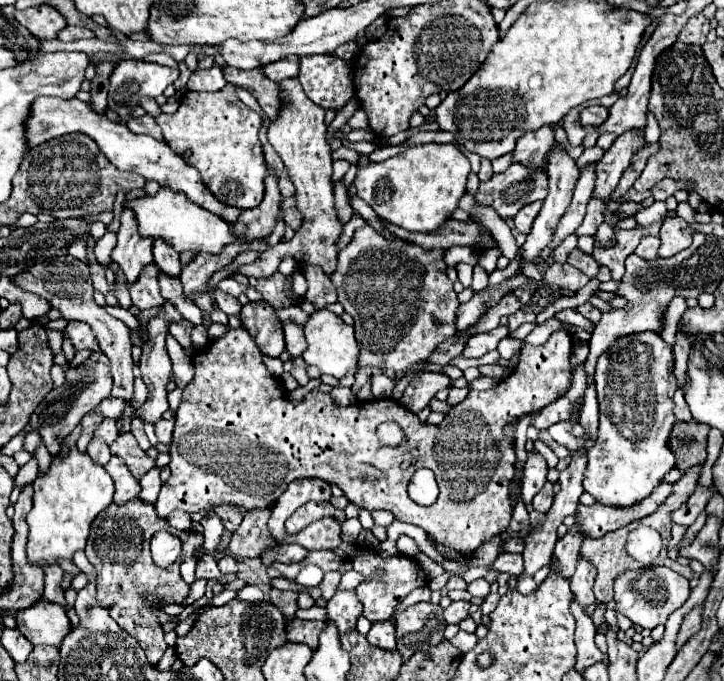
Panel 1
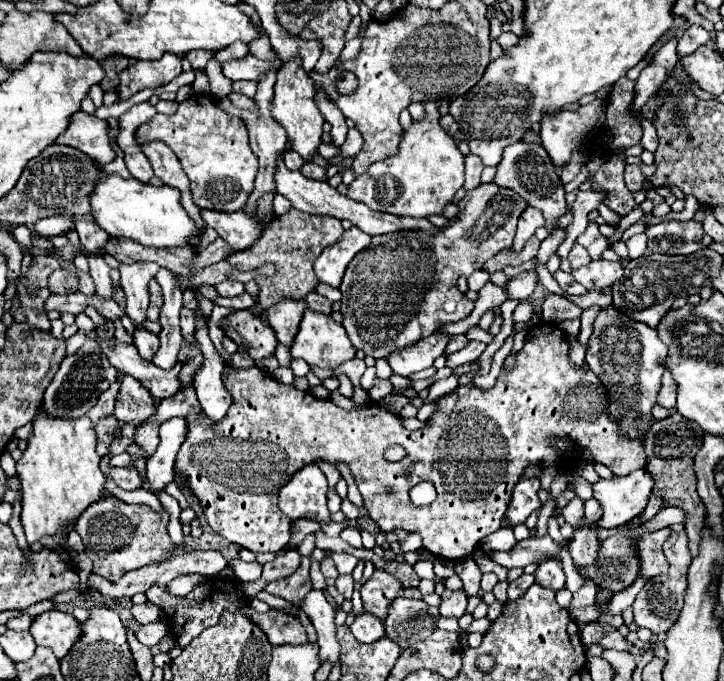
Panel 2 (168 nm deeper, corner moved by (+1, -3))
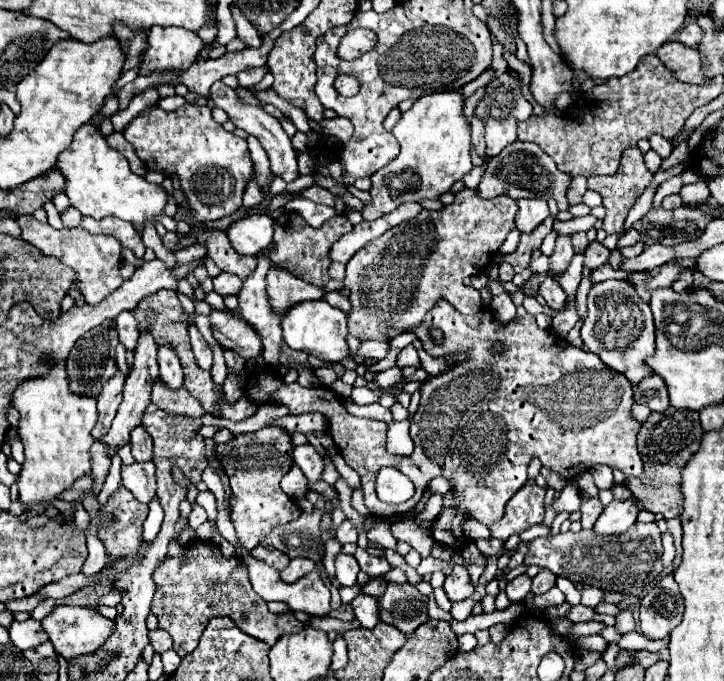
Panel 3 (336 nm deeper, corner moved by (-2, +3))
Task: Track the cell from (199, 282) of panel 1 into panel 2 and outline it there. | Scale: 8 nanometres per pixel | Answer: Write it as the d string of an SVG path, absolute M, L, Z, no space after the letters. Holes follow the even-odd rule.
M291 208L287 214L283 216L275 216L269 224L269 228L265 228L261 240L257 240L257 246L249 248L249 252L235 252L227 258L227 262L231 266L235 266L241 272L247 270L257 270L263 264L271 262L275 264L275 274L273 276L257 276L257 284L259 284L259 304L261 308L271 308L277 300L285 298L285 296L293 296L293 298L305 298L309 292L315 290L315 286L319 284L315 270L313 270L313 262L317 260L317 256L331 244L335 244L343 234L343 226L341 220L333 218L333 216L313 216L313 214L305 214L305 212L297 212L295 208Z

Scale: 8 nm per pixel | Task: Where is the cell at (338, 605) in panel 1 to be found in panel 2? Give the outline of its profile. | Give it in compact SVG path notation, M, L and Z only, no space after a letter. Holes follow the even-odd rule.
M345 574L345 576L339 576L339 578L337 578L337 584L335 584L335 586L337 586L337 590L345 596L345 600L351 600L353 584L355 584L355 582L353 582L353 578L351 578L349 574Z

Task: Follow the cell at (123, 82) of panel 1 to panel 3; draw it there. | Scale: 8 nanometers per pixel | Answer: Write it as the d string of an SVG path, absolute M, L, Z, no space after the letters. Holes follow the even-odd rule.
M152 26L148 32L148 48L140 60L140 74L148 76L152 72L168 70L188 70L196 60L202 42L196 32L184 28L162 28Z

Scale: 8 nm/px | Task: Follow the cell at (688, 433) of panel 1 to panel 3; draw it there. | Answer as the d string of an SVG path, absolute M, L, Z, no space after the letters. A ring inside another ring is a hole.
M670 406L664 412L652 412L638 432L638 450L644 460L644 474L640 478L628 478L628 488L636 498L640 498L642 506L654 514L662 514L666 520L680 518L684 508L684 498L680 490L682 470L688 460L700 448L704 430L700 426L700 418L694 410L676 410Z

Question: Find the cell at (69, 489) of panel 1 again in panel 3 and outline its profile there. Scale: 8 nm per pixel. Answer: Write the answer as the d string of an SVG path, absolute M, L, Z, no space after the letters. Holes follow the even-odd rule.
M56 362L46 376L22 382L12 396L12 404L20 412L18 432L26 454L18 474L18 500L28 506L24 516L32 518L44 514L78 478L92 474L90 446L94 436L90 432L96 426L98 408L94 398L80 398L68 390L64 362Z

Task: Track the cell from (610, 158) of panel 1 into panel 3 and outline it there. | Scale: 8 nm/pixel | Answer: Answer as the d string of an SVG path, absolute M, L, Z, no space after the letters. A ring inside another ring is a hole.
M566 234L566 236L558 236L554 254L550 256L550 272L554 272L554 274L564 272L564 270L568 268L568 264L570 264L572 258L574 258L574 250L572 250L570 234Z

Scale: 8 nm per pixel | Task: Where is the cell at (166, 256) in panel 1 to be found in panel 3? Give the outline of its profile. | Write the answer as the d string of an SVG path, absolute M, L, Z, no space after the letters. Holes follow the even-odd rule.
M164 344L158 348L158 366L160 366L160 380L166 382L170 388L182 386L182 366L180 358L176 354L176 348L172 344Z

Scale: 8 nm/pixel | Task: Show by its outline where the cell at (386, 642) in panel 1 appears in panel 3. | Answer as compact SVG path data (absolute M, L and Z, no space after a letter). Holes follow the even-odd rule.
M356 596L352 600L352 606L354 606L354 614L356 614L356 620L360 622L362 628L372 628L380 622L378 618L378 600L374 596Z

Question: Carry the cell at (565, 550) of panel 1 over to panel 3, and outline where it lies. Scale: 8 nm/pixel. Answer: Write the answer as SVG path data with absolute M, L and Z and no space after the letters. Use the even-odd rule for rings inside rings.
M540 570L534 578L532 578L532 592L534 594L544 594L548 592L552 586L556 584L556 576L550 570Z

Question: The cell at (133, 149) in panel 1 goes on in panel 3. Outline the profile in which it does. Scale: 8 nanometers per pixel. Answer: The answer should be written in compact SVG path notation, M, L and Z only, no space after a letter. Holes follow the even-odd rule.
M254 214L232 222L226 234L238 254L254 256L260 250L270 246L272 226L274 226L274 220L268 214Z

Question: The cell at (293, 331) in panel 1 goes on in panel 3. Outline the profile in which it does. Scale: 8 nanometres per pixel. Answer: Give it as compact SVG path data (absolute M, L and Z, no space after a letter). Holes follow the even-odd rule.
M270 268L266 276L266 290L270 298L272 310L282 318L284 312L288 312L292 306L304 300L320 300L324 298L324 290L318 286L312 286L296 276L292 276L286 270Z

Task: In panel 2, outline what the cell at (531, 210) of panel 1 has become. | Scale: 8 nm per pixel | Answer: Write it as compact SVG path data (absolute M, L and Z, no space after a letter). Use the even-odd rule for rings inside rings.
M525 208L525 212L521 214L521 220L517 224L517 236L513 242L513 250L521 250L523 244L527 242L527 238L531 238L535 234L537 228L545 226L545 218L541 216L541 212L537 212L535 208Z

